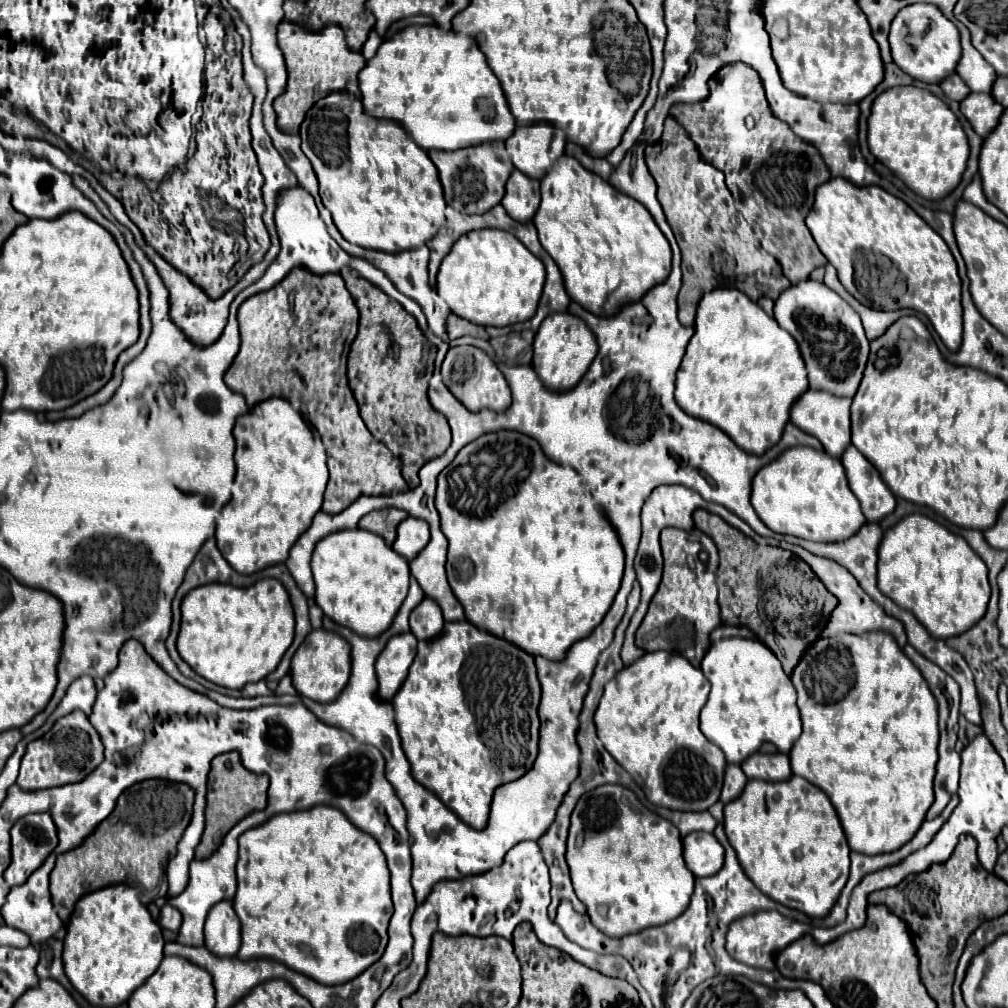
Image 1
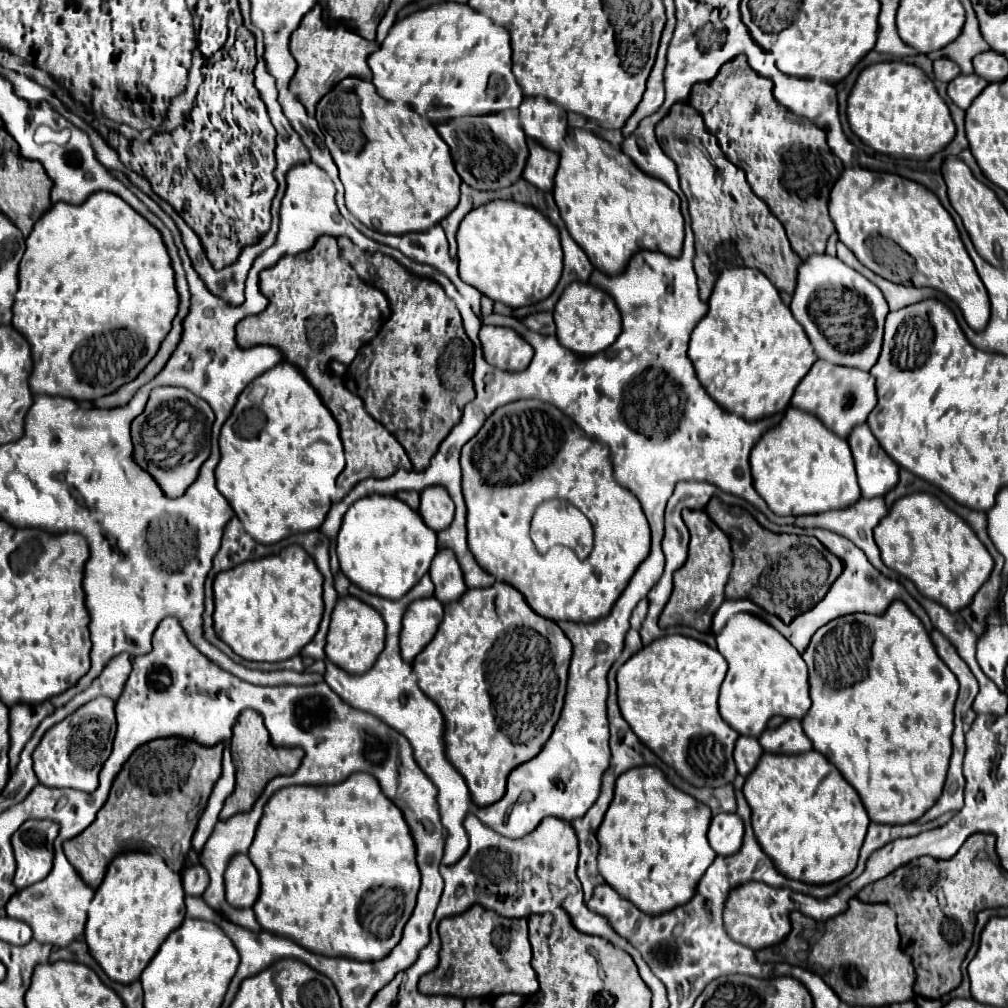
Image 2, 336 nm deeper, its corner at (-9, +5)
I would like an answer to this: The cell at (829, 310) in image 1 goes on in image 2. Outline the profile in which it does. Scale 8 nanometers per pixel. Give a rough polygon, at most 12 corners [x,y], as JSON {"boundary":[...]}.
{"boundary":[[823,253],[801,263],[791,311],[819,359],[877,363],[889,305]]}

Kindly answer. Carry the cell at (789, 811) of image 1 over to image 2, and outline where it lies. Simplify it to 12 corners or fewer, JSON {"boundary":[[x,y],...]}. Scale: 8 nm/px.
{"boundary":[[815,749],[763,753],[743,785],[775,867],[849,875],[871,823]]}

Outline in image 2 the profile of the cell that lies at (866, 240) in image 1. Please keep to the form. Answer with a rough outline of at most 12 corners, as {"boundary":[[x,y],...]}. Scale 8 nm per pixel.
{"boundary":[[849,167],[839,239],[899,285],[943,291],[973,331],[985,285],[925,185]]}

